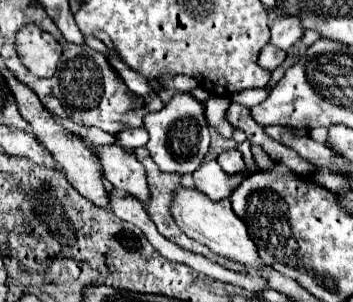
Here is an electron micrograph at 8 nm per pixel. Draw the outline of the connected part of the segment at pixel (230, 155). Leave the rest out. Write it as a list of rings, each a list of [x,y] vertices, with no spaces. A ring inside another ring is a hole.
[[[230,149],[230,151],[222,153],[222,155],[218,157],[218,163],[220,163],[220,167],[224,169],[224,173],[228,173],[228,175],[242,173],[242,171],[244,171],[244,167],[246,167],[238,149]]]

